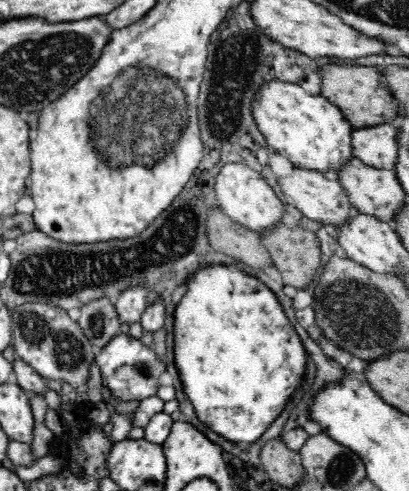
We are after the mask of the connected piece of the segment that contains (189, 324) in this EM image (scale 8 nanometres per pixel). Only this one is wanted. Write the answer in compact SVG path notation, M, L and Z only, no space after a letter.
M212 263L204 265L195 271L192 271L181 283L186 286L183 297L179 302L173 304L173 358L175 368L181 380L183 393L187 395L187 399L193 405L195 414L199 422L210 428L211 431L219 436L233 442L245 441L255 442L261 436L270 424L281 413L287 400L290 398L292 391L300 384L300 380L305 371L305 350L300 338L295 332L293 325L289 321L289 317L285 314L285 310L275 295L275 291L263 284L259 278L245 273L239 267L230 263Z

